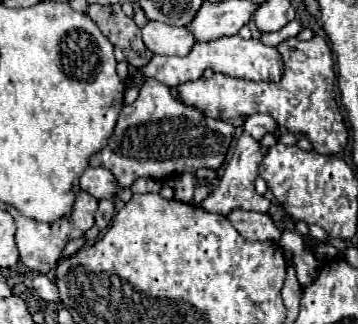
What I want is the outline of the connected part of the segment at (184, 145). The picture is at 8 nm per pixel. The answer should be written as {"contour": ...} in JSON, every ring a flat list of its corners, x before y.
{"contour":[[147,78,135,102,125,104,115,124,115,134,109,144,91,156,91,166,111,170,121,186,131,186,137,178,165,180,183,172,193,174,197,168,207,166,217,170,229,150,235,128,223,120,207,118,177,100,169,86]]}

